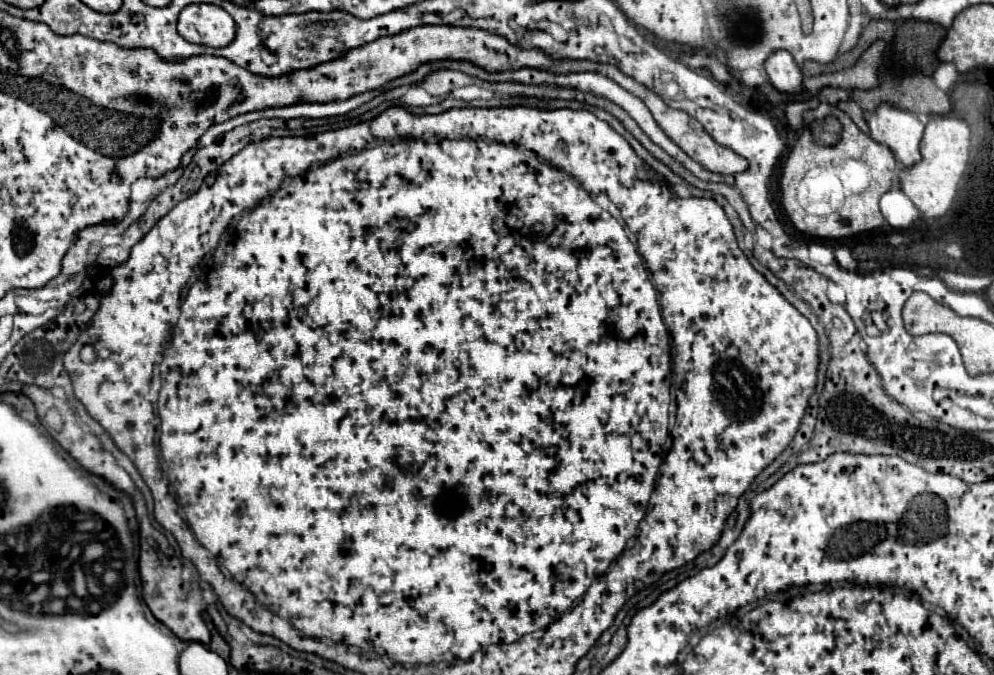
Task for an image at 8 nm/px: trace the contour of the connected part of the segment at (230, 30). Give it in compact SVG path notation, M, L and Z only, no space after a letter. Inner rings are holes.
M188 5L178 17L178 33L190 43L226 47L234 41L236 23L218 5Z

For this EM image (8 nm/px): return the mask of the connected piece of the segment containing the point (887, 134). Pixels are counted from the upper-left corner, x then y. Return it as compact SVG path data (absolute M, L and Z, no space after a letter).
M880 105L868 119L870 137L894 153L898 161L912 167L920 161L920 139L924 133L924 123L906 109L894 105Z

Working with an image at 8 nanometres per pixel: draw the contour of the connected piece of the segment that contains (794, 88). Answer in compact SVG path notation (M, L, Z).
M778 51L766 59L766 71L770 83L782 93L802 91L802 69L788 51Z

